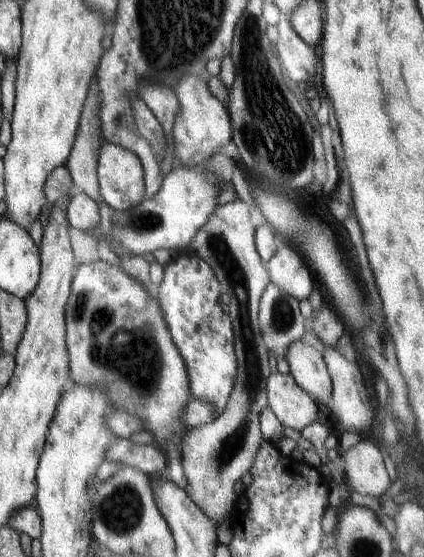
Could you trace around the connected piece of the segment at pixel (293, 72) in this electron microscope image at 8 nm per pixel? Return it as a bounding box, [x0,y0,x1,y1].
[276,17,317,82]

